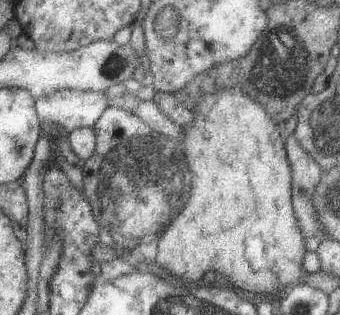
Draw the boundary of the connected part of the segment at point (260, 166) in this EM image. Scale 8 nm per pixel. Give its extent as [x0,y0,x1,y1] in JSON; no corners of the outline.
[155,81,309,296]

